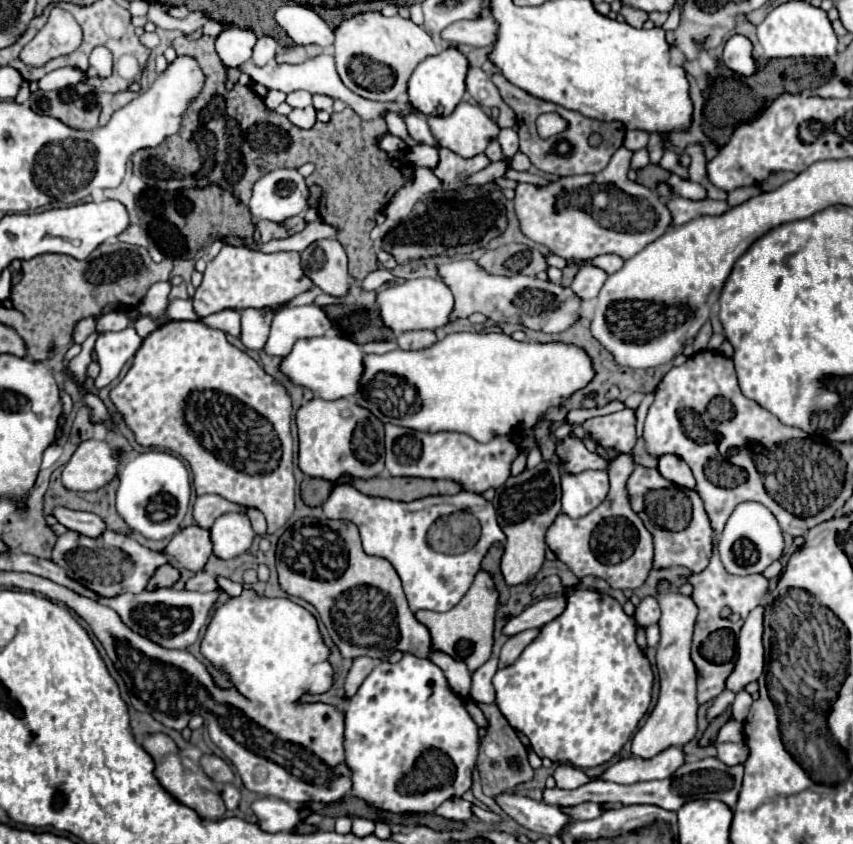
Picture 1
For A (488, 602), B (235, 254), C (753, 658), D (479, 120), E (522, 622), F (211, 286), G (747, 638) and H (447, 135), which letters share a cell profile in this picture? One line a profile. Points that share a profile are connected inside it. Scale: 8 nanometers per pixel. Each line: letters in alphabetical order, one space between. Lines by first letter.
A
B F
C G
D H
E

